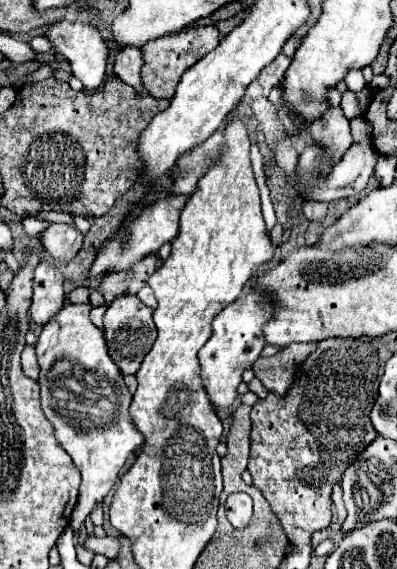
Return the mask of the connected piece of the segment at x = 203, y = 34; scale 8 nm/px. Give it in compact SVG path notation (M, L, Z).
M193 26L187 28L183 32L179 32L179 36L163 36L161 40L153 40L143 48L145 54L145 66L143 66L143 84L145 88L151 92L151 96L155 98L173 98L175 86L179 84L179 76L193 66L197 60L201 60L209 48L217 48L221 42L219 30L217 26Z

